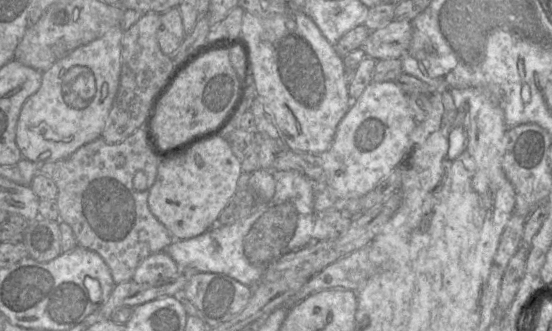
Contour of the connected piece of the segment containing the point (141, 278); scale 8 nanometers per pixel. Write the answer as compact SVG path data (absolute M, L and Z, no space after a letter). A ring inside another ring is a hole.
M166 251L147 257L135 270L132 281L137 283L156 283L170 280L179 272L179 265Z

